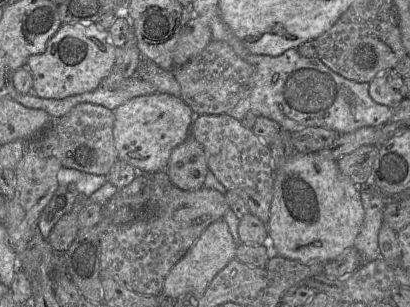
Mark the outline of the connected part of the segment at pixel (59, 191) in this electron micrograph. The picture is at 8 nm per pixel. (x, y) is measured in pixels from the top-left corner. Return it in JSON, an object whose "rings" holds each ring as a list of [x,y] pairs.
{"rings":[[[60,166],[57,179],[59,184],[53,196],[64,196],[67,201],[67,193],[76,193],[75,201],[85,202],[86,198],[108,181],[107,175],[89,174],[62,166]]]}

